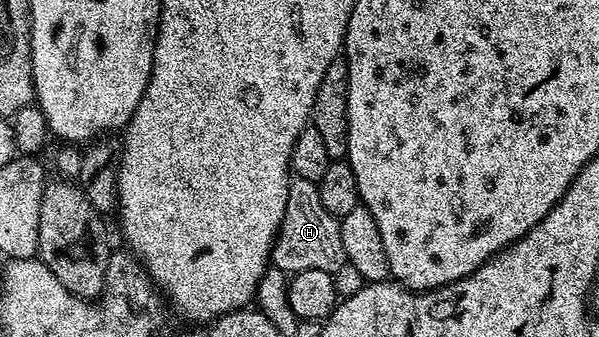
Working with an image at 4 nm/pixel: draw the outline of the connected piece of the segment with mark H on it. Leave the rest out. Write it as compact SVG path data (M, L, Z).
M299 178L291 181L285 217L282 219L282 227L272 249L271 259L272 266L287 272L287 275L303 270L325 271L334 275L346 264L347 256L341 242L339 220L325 209L316 182Z

